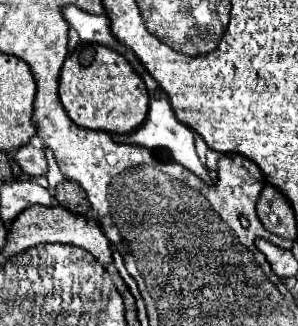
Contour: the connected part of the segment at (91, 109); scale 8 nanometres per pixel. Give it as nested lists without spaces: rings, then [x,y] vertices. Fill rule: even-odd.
[[[80,42],[60,72],[60,100],[68,116],[82,128],[130,134],[146,120],[148,92],[124,56],[102,44]]]

